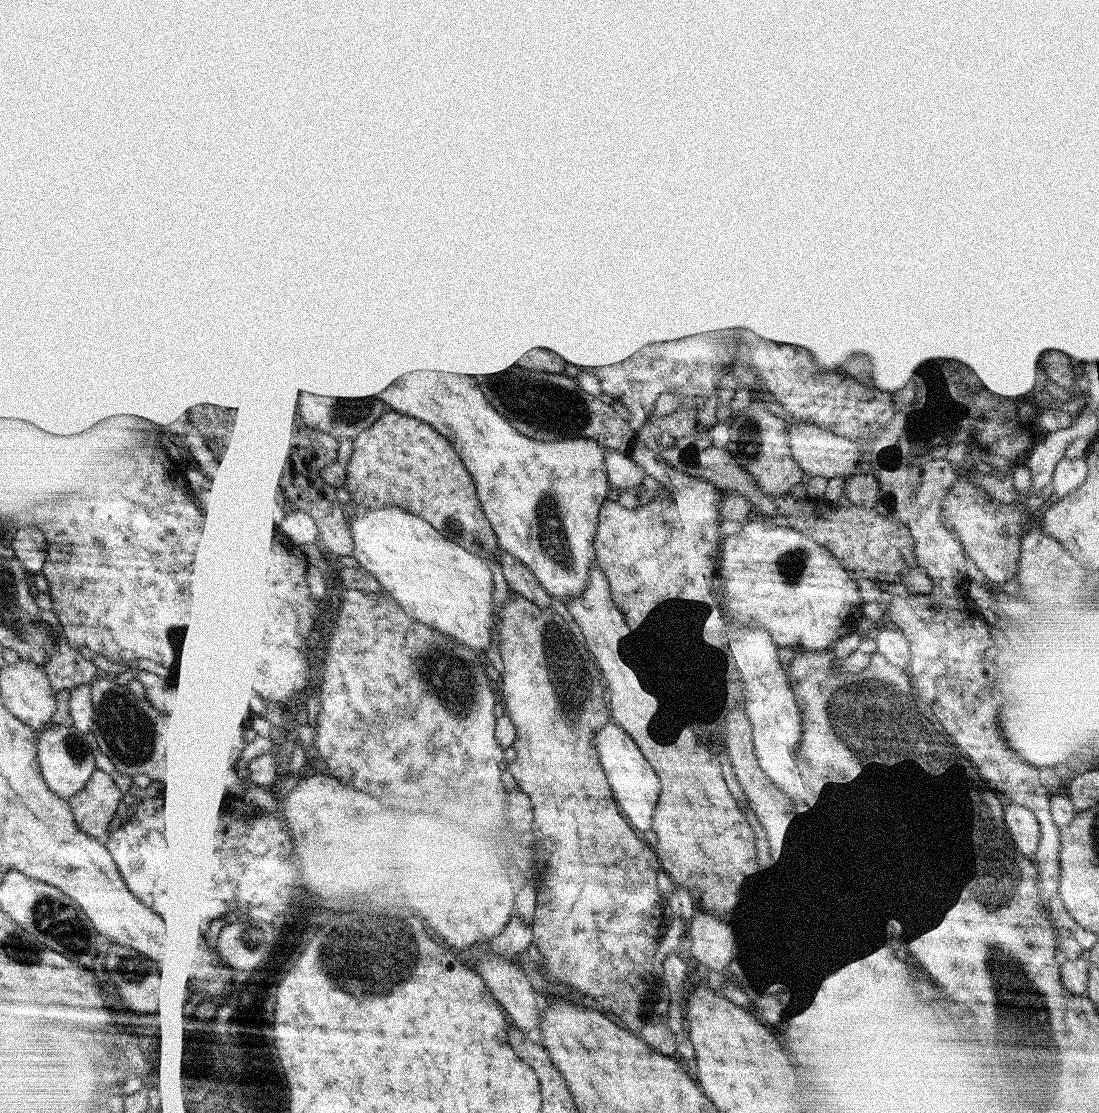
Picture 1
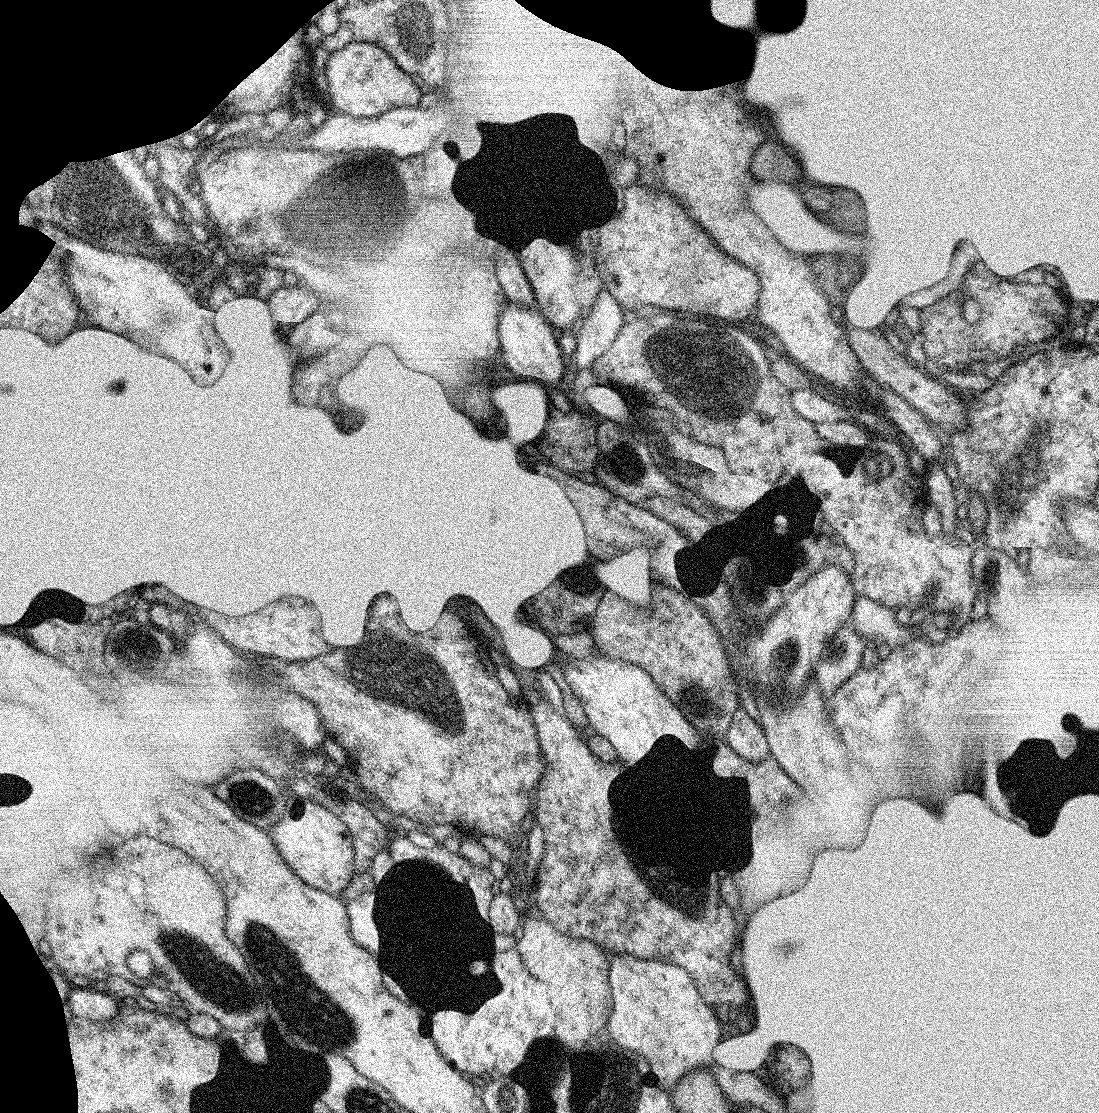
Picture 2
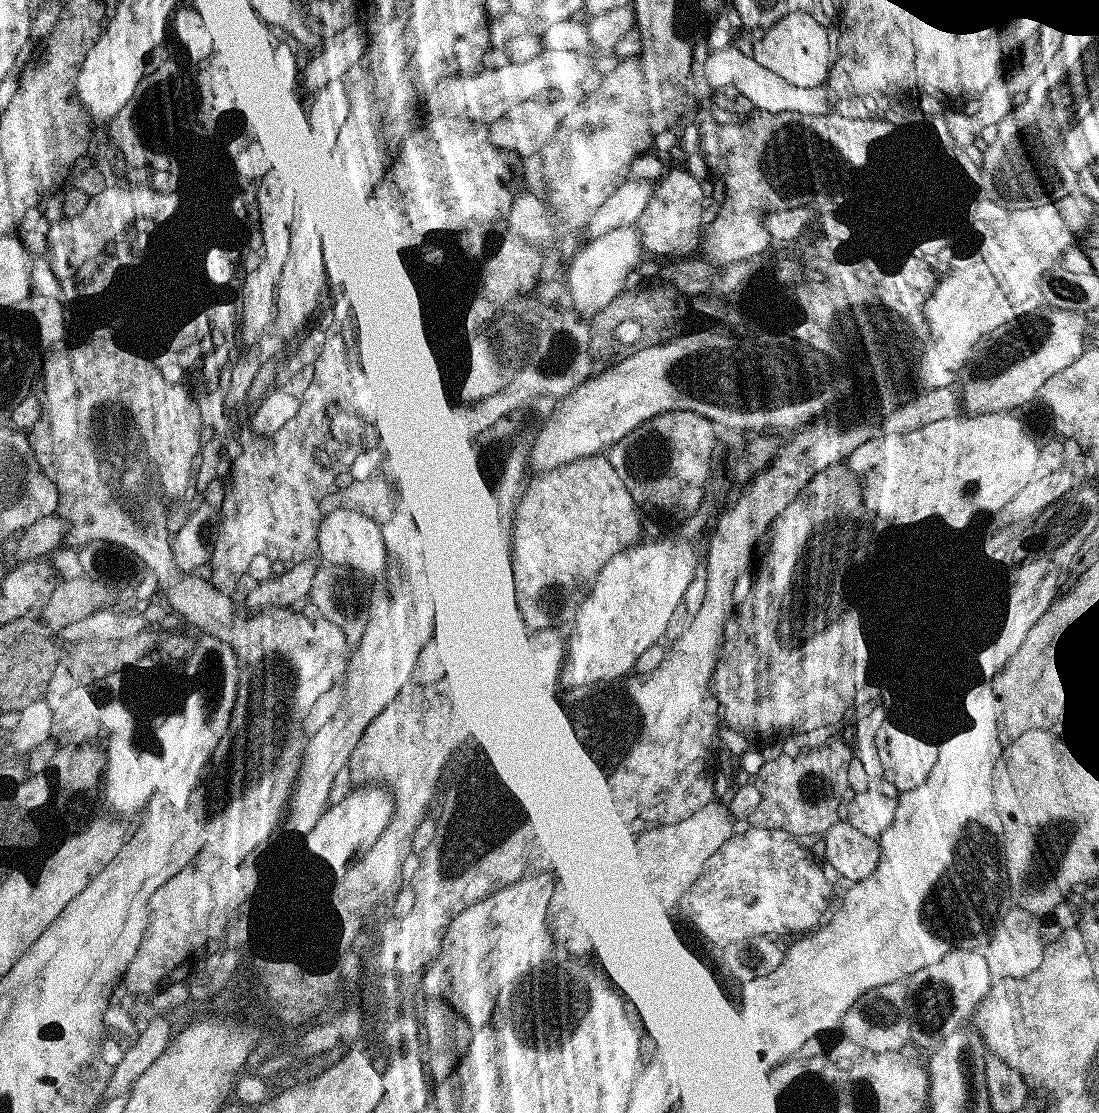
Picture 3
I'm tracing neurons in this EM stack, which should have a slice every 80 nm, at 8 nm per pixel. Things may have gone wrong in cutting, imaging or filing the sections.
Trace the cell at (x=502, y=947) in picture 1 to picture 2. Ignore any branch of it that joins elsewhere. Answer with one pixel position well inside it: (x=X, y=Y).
(x=742, y=1088)

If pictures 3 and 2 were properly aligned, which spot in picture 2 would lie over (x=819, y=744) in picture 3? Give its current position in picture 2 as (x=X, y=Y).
(x=420, y=837)

